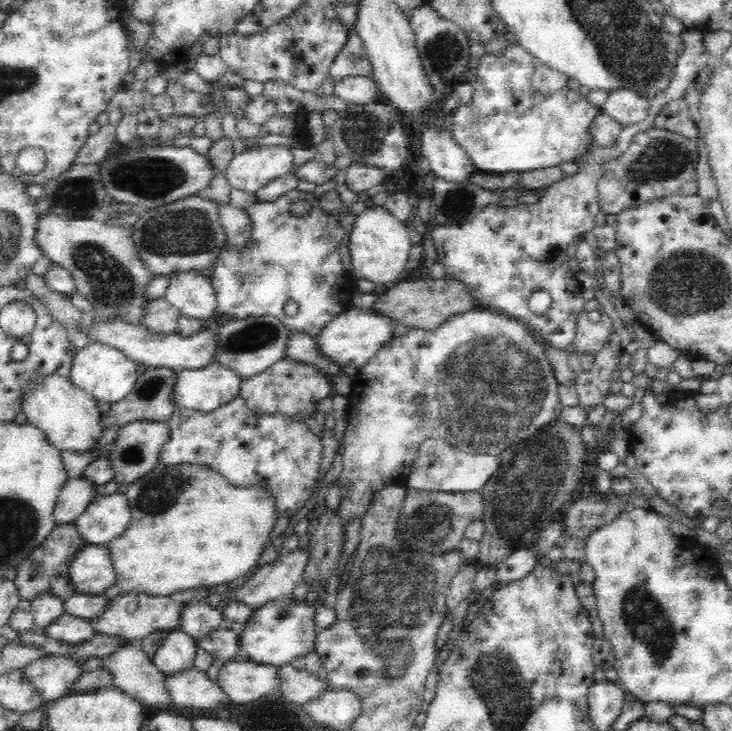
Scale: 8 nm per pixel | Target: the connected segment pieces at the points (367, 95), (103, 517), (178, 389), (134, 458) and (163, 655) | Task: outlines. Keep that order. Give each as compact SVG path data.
M358 75L333 77L333 81L333 94L338 96L344 104L364 104L378 97L379 89L369 77Z
M95 492L71 524L84 544L98 545L120 534L127 522L128 501L124 494L114 492L101 496Z
M207 364L196 369L176 369L168 400L173 410L207 412L239 394L239 380L224 366Z
M148 418L135 419L117 428L114 438L110 440L108 450L104 450L104 457L102 457L112 469L113 480L118 484L130 484L153 469L156 465L156 450L168 438L168 430L164 420Z
M176 629L153 650L149 660L154 668L163 674L172 670L182 670L192 666L195 649L190 635Z

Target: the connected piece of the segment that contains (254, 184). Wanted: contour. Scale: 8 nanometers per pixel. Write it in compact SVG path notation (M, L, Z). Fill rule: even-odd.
M260 146L254 149L247 149L242 154L234 155L230 158L228 166L222 171L228 182L233 188L241 189L246 192L254 193L254 190L259 189L262 186L266 186L269 183L277 182L280 175L286 174L294 164L294 156L292 155L293 150L288 146Z

